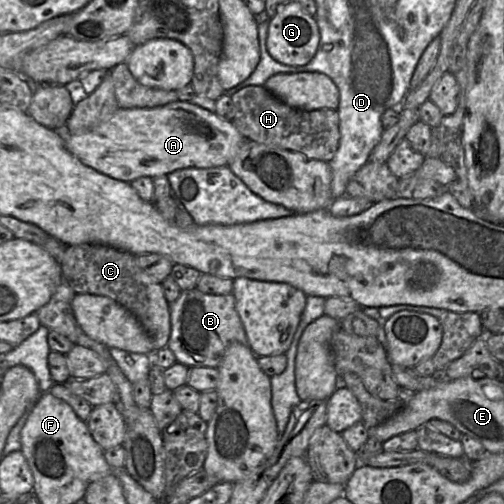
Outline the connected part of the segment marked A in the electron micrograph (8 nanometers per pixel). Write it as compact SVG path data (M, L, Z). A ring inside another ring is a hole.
M180 100L153 108L118 108L110 117L84 133L65 133L65 127L59 132L67 149L84 165L111 178L129 183L139 177L154 178L183 168L228 166L246 140L230 121L190 101Z

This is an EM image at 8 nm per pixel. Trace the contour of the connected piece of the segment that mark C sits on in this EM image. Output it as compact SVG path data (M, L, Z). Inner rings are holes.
M98 244L67 245L60 259L63 280L76 294L107 296L130 311L150 338L154 352L167 347L170 332L170 303L164 297L161 283L156 283L136 264L135 255Z

